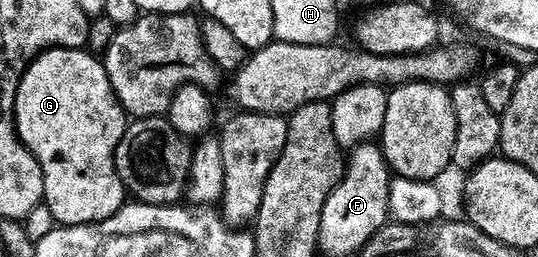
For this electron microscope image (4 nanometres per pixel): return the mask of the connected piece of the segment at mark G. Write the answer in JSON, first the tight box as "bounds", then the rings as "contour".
{"bounds":[16,47,126,227],"contour":[[[49,47],[25,69],[16,94],[16,132],[42,169],[42,201],[57,224],[69,227],[100,223],[124,206],[126,192],[116,172],[114,157],[125,126],[125,109],[116,99],[103,62],[93,52],[78,47]]]}

